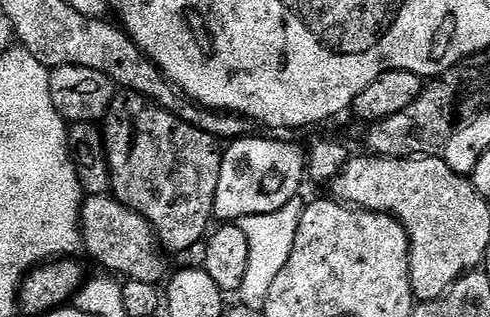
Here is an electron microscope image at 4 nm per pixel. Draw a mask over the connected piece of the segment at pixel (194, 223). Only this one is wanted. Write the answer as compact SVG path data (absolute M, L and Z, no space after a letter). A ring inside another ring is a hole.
M120 90L116 94L107 114L101 120L101 130L111 170L110 194L141 217L145 217L145 221L149 221L149 225L158 235L160 244L168 252L187 251L195 246L198 248L213 223L217 181L221 181L223 164L224 148L220 140L181 121L181 117L173 117L173 113L136 91Z

